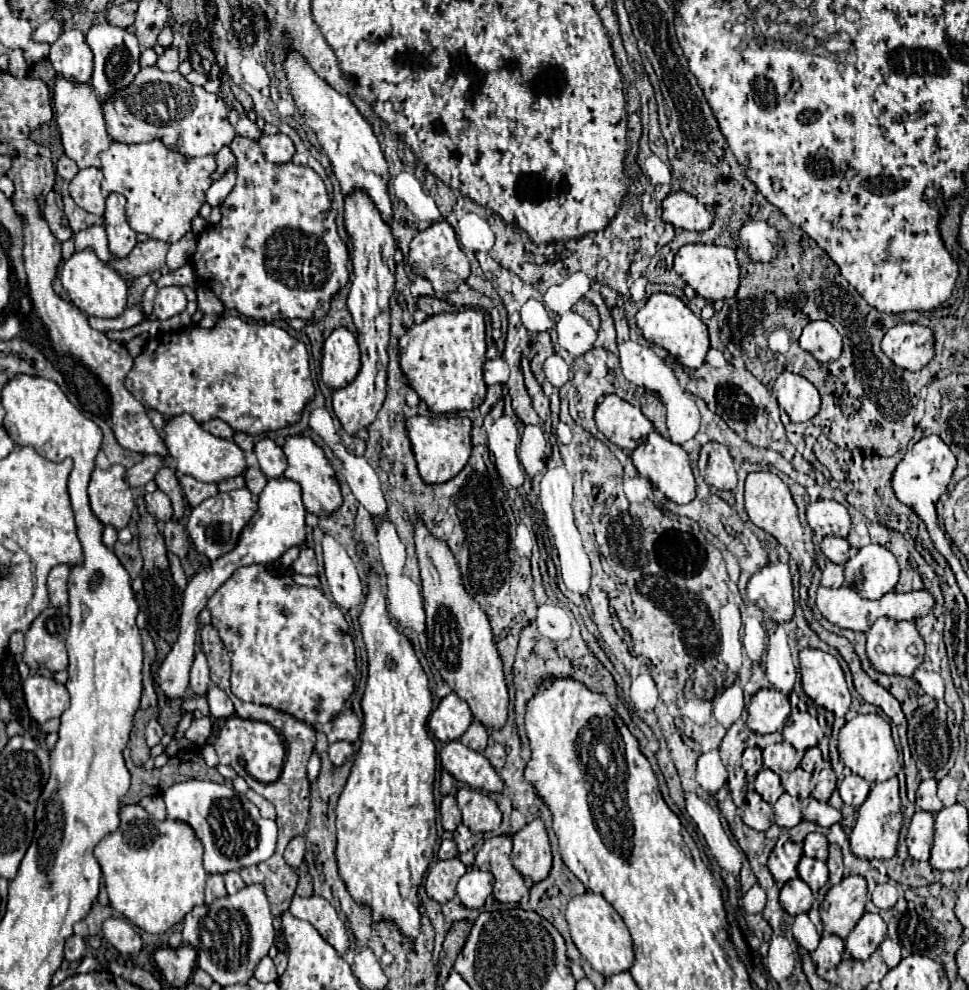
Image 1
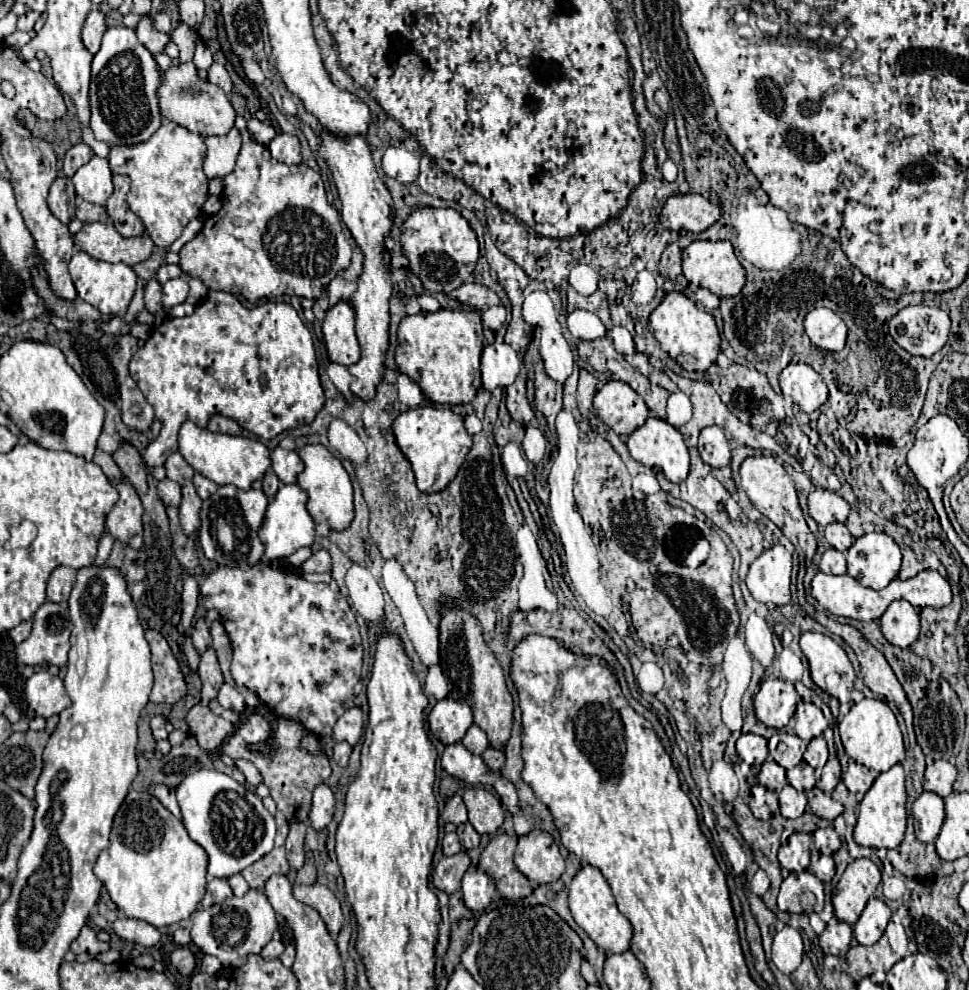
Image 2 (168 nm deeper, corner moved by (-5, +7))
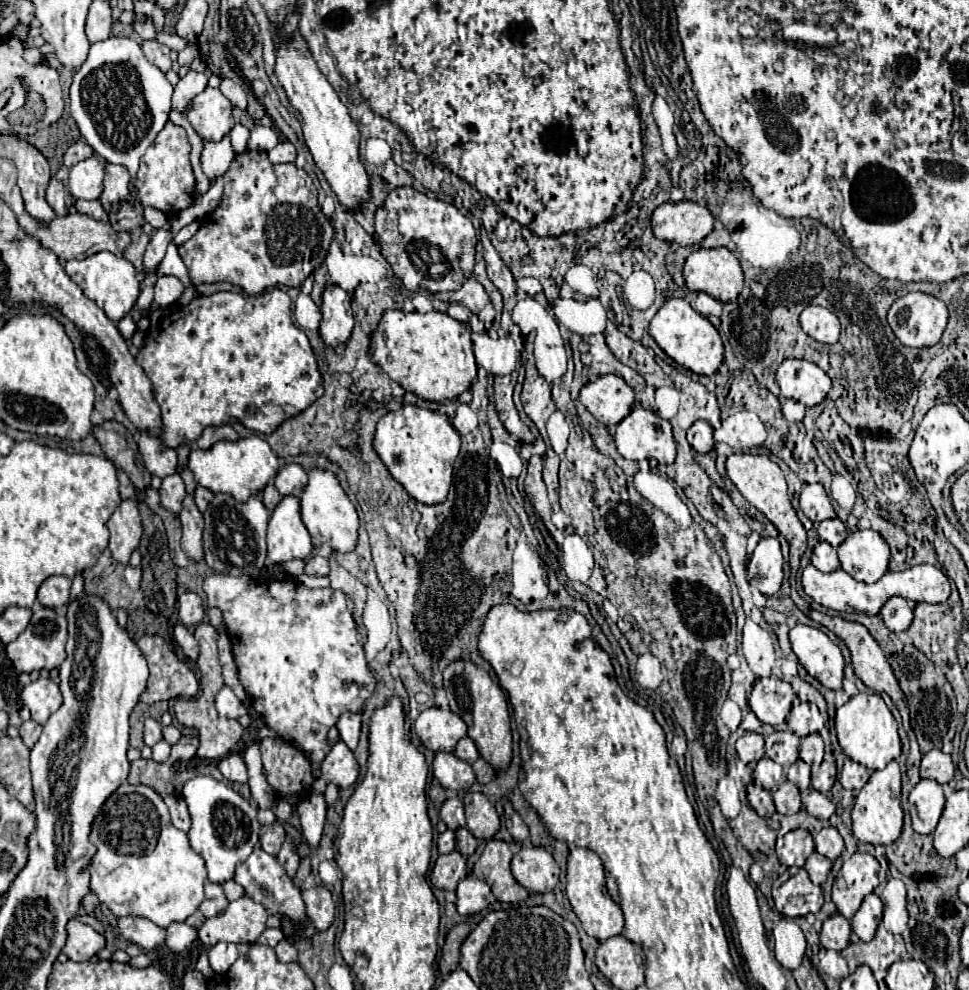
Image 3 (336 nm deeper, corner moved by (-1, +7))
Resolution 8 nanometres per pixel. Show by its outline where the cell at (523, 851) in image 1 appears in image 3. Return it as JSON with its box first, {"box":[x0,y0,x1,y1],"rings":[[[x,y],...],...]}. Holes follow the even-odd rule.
{"box":[511,845,559,893],"rings":[[[521,845],[511,861],[513,877],[529,893],[547,893],[559,883],[559,865],[553,855],[535,845]]]}

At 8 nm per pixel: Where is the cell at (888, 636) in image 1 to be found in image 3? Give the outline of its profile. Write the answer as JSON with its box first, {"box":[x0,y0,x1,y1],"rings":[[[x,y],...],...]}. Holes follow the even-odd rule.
{"box":[881,597,913,633],"rings":[[[891,597],[883,607],[881,607],[881,615],[883,615],[883,621],[885,625],[895,631],[895,633],[901,633],[905,631],[911,621],[913,621],[913,605],[903,599],[903,597]]]}

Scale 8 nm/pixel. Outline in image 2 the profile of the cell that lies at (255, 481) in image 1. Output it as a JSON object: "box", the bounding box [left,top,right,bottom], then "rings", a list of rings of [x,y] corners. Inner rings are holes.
{"box":[263,469,279,499],"rings":[[[269,469],[269,471],[265,473],[265,477],[263,477],[263,491],[265,491],[265,495],[267,495],[269,499],[273,499],[273,495],[277,493],[277,489],[279,489],[279,481],[277,481],[275,473]]]}

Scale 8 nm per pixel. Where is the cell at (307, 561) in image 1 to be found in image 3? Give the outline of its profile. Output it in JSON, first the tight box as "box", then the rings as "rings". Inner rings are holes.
{"box":[305,555,329,577],"rings":[[[313,555],[311,559],[307,559],[307,567],[305,567],[305,573],[307,575],[317,575],[317,577],[325,577],[329,575],[329,563],[325,557],[321,555]]]}

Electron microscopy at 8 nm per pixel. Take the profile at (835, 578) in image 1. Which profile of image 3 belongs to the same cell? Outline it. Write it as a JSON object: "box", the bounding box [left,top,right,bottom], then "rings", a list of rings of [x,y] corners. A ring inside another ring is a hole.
{"box":[811,541,841,571],"rings":[[[825,541],[817,543],[817,547],[813,549],[813,555],[811,555],[811,563],[819,569],[819,571],[837,571],[841,565],[839,565],[839,557],[837,557],[837,551],[831,547],[831,545],[825,545]]]}

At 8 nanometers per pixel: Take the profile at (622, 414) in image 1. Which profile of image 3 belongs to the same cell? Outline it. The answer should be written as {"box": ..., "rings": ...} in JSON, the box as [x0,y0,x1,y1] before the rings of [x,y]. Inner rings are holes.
{"box":[579,375,635,429],"rings":[[[603,375],[581,387],[579,401],[605,427],[613,429],[625,415],[631,413],[635,393],[617,375]]]}

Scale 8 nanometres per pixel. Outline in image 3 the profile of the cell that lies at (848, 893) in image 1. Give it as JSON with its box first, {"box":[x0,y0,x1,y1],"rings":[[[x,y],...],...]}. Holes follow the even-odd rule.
{"box":[833,853,879,919],"rings":[[[853,853],[841,867],[833,883],[833,901],[839,913],[851,919],[863,897],[879,885],[879,861],[869,853]]]}

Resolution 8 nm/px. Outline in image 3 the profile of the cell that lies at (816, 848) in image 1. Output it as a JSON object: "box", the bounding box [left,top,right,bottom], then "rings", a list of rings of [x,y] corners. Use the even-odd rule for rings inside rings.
{"box":[815,827,845,861],"rings":[[[825,827],[815,835],[815,849],[817,849],[817,853],[825,855],[827,859],[835,861],[845,849],[843,837],[839,835],[839,831],[835,827]]]}

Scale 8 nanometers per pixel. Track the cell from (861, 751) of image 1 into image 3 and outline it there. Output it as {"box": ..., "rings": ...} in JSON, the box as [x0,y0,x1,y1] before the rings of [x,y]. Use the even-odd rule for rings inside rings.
{"box":[835,693,901,771],"rings":[[[857,693],[845,705],[837,709],[835,715],[835,731],[839,745],[847,757],[865,765],[871,771],[883,769],[889,761],[901,755],[901,741],[898,733],[897,721],[891,715],[889,707],[875,693]]]}

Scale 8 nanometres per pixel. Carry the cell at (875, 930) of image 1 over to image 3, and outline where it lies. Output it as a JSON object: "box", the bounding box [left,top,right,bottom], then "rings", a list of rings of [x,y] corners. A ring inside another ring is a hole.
{"box":[851,893,883,941],"rings":[[[871,893],[863,899],[859,911],[853,915],[851,927],[861,941],[871,941],[877,931],[877,925],[881,923],[881,917],[883,917],[883,903],[875,893]]]}

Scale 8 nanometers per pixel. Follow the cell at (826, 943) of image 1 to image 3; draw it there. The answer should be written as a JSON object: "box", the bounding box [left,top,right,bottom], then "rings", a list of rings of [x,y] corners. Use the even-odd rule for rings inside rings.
{"box":[819,913,851,951],"rings":[[[839,913],[833,915],[833,917],[829,917],[823,923],[823,929],[819,933],[821,945],[825,949],[835,949],[835,951],[843,951],[849,945],[849,935],[851,935],[849,919],[841,917]]]}

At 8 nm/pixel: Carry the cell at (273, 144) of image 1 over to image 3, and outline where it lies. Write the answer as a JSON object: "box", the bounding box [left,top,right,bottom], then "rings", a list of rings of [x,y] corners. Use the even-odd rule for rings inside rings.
{"box":[269,141,295,163],"rings":[[[289,141],[279,143],[273,151],[269,151],[269,159],[271,159],[271,163],[293,163],[295,161],[295,145]]]}

